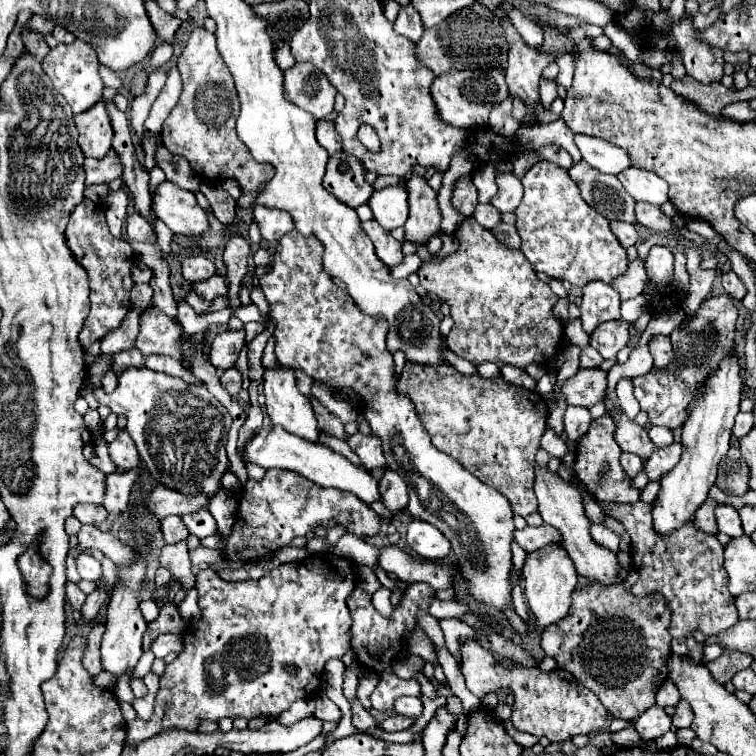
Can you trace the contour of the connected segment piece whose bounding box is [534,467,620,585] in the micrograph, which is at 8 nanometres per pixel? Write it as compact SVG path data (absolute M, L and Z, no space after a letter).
M546 467L546 469L536 471L534 491L536 491L536 497L538 497L538 513L542 515L544 523L556 527L562 533L562 537L564 537L562 547L566 549L566 553L574 561L574 567L576 567L578 575L594 579L594 581L598 581L602 585L618 583L616 575L618 575L620 567L618 567L616 555L612 551L608 551L606 547L596 545L594 539L590 537L590 521L588 521L588 517L584 513L582 495L578 493L578 489L572 483L562 481L556 473L550 473L548 467Z

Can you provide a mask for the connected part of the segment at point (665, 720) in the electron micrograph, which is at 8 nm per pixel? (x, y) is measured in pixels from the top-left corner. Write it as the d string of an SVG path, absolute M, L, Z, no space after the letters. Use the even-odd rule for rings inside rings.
M658 705L644 711L636 721L636 731L640 733L640 737L644 741L652 741L652 739L662 737L670 727L672 727L672 717Z

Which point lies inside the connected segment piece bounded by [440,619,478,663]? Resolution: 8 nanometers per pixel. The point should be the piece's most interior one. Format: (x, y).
(455, 631)

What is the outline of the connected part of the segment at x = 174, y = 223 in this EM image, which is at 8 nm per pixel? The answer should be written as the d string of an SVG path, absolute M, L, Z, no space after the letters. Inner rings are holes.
M164 181L158 187L152 199L152 209L172 229L172 233L198 237L210 229L206 211L198 205L196 195L170 181Z

